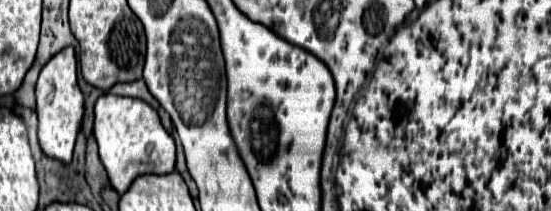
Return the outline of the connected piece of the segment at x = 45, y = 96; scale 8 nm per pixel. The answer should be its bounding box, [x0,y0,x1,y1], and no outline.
[36,46,84,164]

